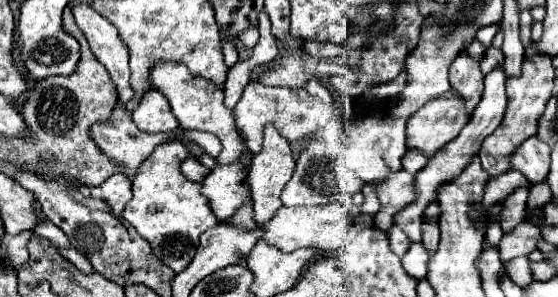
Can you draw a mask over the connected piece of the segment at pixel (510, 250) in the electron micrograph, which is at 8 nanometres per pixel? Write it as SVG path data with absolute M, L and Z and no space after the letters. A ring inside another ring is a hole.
M528 221L518 223L510 233L504 233L500 239L500 259L510 261L512 257L530 255L536 249L536 241L542 239L540 229Z

